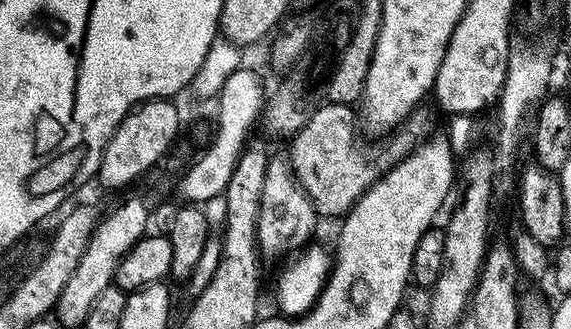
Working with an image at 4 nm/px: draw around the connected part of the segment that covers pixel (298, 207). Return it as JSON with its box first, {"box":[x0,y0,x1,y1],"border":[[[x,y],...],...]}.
{"box":[258,155,320,257],"border":[[[276,155],[270,157],[268,167],[264,171],[264,184],[260,191],[260,215],[258,216],[258,251],[259,254],[266,254],[274,257],[280,253],[293,254],[301,247],[307,246],[314,238],[314,232],[318,229],[320,218],[318,213],[312,207],[312,199],[308,199],[308,195],[302,189],[301,181],[296,179],[296,175],[290,166],[289,156]]]}

